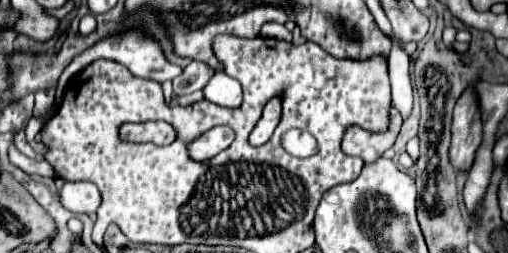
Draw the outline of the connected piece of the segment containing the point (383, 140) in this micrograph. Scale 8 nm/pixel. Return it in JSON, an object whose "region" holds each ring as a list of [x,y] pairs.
{"region":[[[391,104],[389,108],[389,130],[381,132],[381,134],[371,134],[367,130],[361,130],[359,126],[349,126],[349,130],[345,132],[345,138],[341,142],[341,150],[349,156],[359,156],[363,162],[375,162],[387,148],[393,146],[395,138],[397,138],[400,129],[401,114],[399,110]]]}

